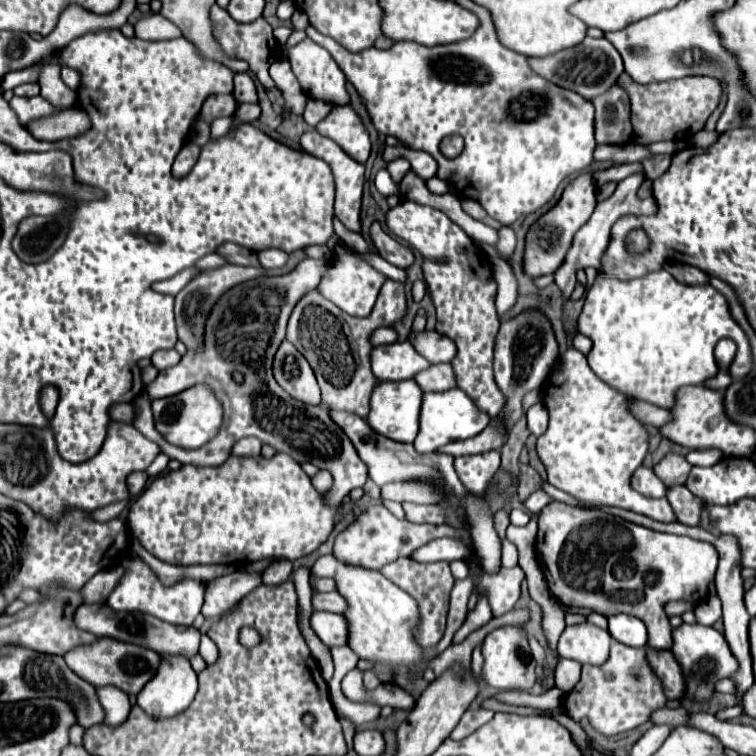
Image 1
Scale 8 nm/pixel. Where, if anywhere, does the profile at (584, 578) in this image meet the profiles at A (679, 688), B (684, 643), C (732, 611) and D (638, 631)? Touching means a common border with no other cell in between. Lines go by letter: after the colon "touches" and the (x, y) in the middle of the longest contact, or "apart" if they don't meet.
A: touches (657, 648)
B: touches (672, 640)
C: touches (697, 539)
D: touches (638, 618)

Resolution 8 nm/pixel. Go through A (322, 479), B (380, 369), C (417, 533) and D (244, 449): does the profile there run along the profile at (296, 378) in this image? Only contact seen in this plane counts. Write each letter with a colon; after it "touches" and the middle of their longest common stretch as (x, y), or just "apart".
A: apart
B: apart
C: apart
D: apart

